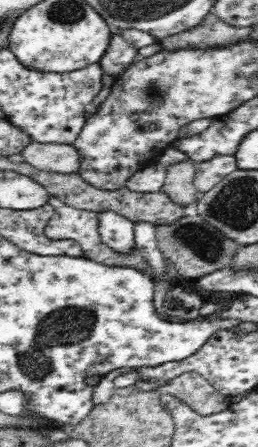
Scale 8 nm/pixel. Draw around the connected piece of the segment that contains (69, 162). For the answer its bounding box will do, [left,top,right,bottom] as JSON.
[22,141,81,173]

